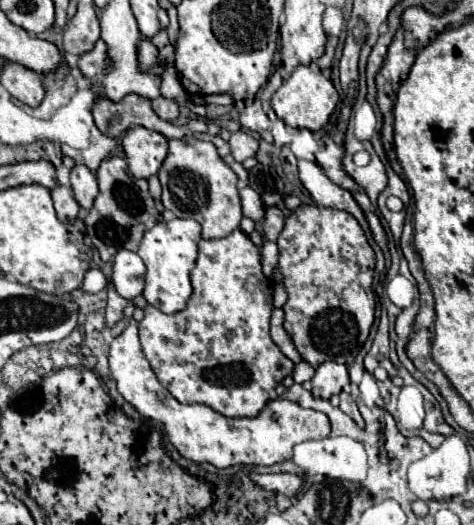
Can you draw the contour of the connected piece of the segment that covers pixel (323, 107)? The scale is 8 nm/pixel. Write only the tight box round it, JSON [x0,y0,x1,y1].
[270,65,338,131]

